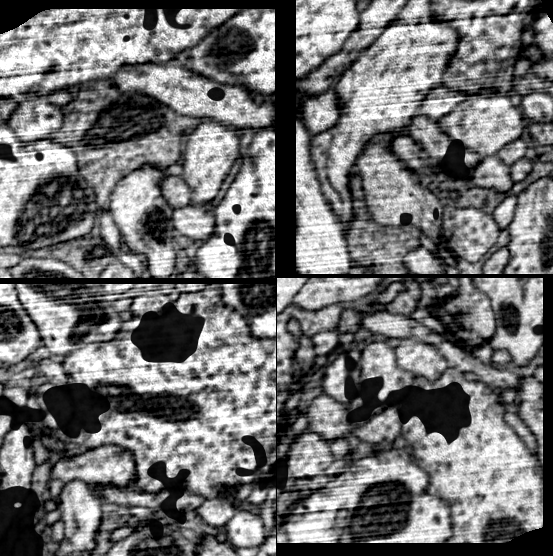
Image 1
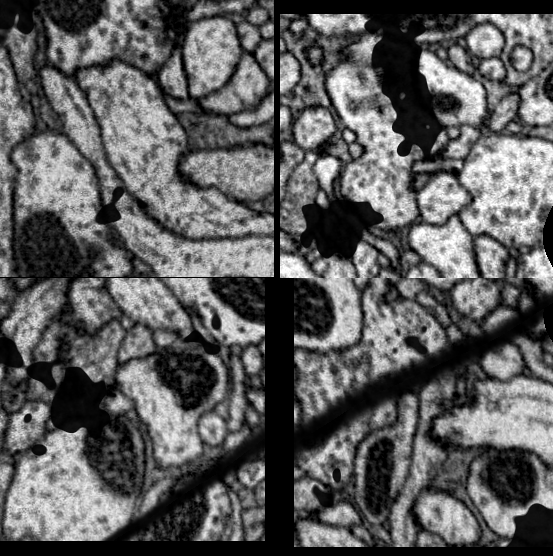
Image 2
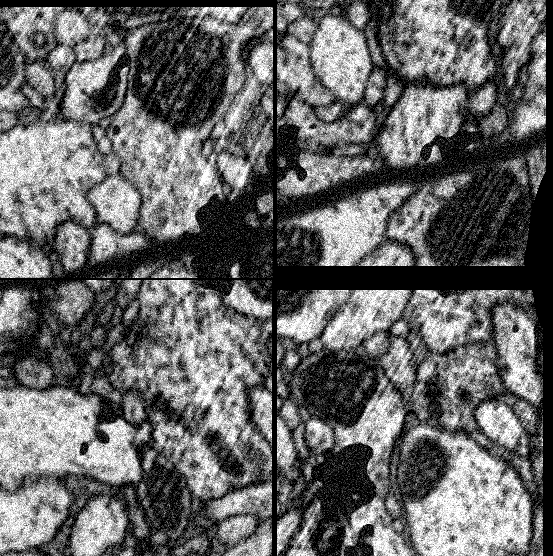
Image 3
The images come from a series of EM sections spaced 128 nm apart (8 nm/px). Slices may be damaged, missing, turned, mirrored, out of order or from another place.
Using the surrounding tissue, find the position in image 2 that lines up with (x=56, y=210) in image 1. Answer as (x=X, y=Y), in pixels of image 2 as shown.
(x=118, y=447)

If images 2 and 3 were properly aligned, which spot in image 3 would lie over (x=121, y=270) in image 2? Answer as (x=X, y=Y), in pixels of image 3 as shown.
(x=422, y=223)

